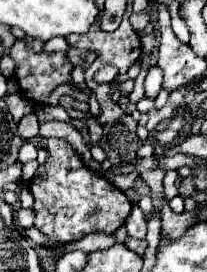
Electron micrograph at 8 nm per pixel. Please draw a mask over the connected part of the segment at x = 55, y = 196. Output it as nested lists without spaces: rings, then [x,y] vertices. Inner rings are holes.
[[[41,138],[41,148],[47,148],[47,162],[37,168],[37,174],[31,178],[29,190],[35,198],[35,228],[47,236],[51,246],[77,242],[87,234],[105,232],[113,234],[125,224],[125,218],[131,212],[131,200],[115,188],[107,178],[89,170],[71,144],[63,138]]]

